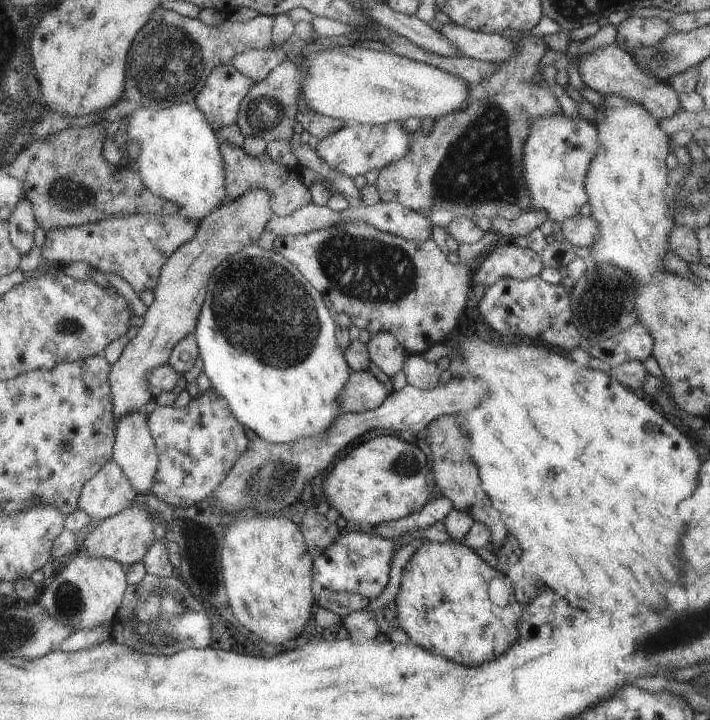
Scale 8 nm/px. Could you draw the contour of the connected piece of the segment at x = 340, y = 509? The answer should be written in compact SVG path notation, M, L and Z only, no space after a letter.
M392 433L359 443L333 467L323 482L323 491L329 508L334 508L346 522L374 527L420 511L427 503L425 456L415 442L397 440Z

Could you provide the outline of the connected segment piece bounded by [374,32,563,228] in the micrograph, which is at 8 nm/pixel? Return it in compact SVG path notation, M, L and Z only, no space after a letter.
M529 32L517 35L509 40L515 40L518 42L516 46L516 55L513 55L511 59L507 59L498 63L495 63L495 70L486 78L481 79L475 85L469 84L468 96L466 97L465 104L461 109L456 111L448 112L447 115L441 115L440 117L433 118L432 129L429 133L421 133L420 129L413 131L411 148L408 150L408 154L403 155L400 159L393 161L387 166L380 168L374 185L379 190L380 201L391 201L405 208L411 208L415 212L421 213L428 221L434 225L447 227L449 222L457 217L464 216L474 218L475 216L485 216L485 218L505 218L505 220L513 220L521 212L529 210L529 206L532 206L530 202L530 192L528 191L527 184L523 178L523 146L524 140L528 138L531 126L535 122L537 117L546 117L547 115L557 115L561 112L561 107L557 103L557 100L553 97L553 93L547 87L547 83L539 81L536 83L533 78L527 75L528 73L535 73L539 70L539 59L543 56L544 52L547 51L548 47L541 37L530 35Z

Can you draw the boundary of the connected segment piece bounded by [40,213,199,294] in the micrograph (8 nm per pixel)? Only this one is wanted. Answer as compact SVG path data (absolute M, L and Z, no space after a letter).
M181 213L172 215L134 215L105 217L100 221L77 227L49 228L45 230L45 242L40 247L42 261L65 266L69 262L85 262L94 271L104 275L115 272L130 284L135 293L153 289L160 276L159 270L168 256L196 234L197 223L183 218Z

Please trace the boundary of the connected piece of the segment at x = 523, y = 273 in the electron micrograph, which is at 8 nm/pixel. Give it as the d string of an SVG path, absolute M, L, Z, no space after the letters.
M511 242L503 246L493 245L482 255L480 263L473 271L473 282L481 284L483 288L491 286L498 278L513 277L514 279L528 279L539 275L542 265L539 255L528 247L519 247Z

